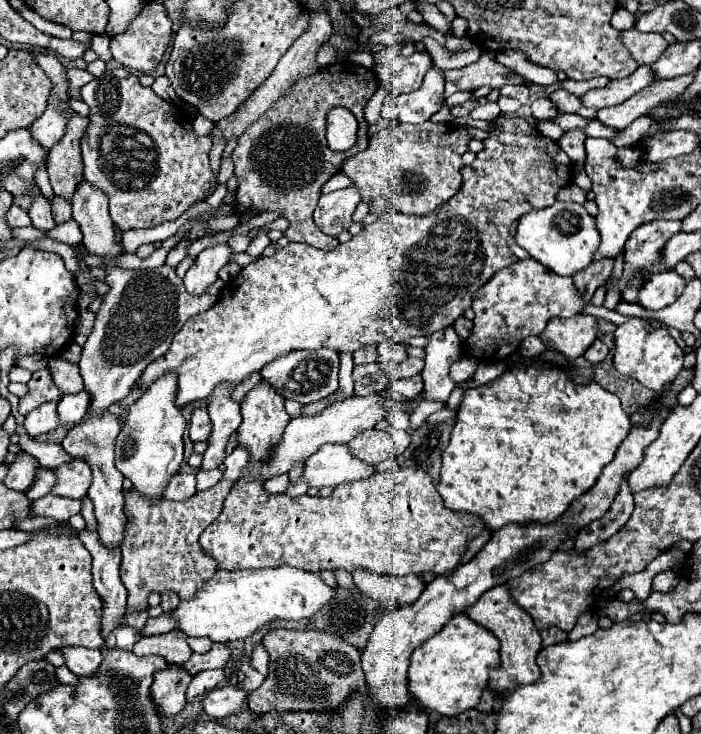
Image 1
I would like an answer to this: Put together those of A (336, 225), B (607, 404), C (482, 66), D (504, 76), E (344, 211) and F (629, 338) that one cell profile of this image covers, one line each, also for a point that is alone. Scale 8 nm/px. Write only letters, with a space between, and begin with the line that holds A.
A E
B
C D
F

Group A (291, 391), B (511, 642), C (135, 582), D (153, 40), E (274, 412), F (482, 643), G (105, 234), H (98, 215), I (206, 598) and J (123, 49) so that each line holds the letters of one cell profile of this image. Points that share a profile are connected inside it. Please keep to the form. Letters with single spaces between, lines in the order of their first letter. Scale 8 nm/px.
A
B
C
D J
E
F
G H
I

